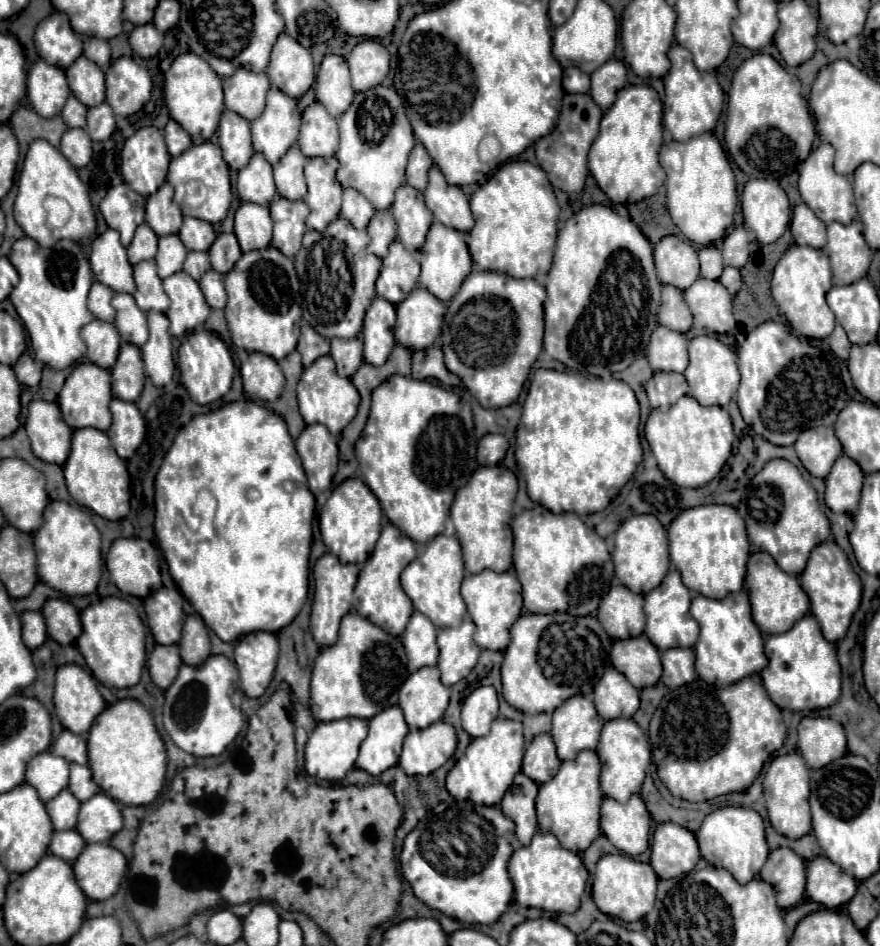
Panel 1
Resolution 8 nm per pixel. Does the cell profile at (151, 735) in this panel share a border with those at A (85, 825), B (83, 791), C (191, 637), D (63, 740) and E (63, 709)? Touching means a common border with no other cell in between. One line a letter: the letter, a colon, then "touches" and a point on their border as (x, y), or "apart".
A: touches (109, 796)
B: touches (93, 778)
C: apart
D: touches (87, 749)
E: touches (94, 719)

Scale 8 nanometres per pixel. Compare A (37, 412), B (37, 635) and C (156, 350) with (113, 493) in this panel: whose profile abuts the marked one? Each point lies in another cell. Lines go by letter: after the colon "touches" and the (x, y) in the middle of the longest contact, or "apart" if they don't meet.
A: touches (70, 447)
B: apart
C: apart

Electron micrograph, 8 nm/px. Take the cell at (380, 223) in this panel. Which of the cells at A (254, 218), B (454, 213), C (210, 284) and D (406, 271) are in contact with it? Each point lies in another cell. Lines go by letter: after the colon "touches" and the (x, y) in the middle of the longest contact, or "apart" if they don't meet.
A: apart
B: apart
C: apart
D: touches (387, 248)

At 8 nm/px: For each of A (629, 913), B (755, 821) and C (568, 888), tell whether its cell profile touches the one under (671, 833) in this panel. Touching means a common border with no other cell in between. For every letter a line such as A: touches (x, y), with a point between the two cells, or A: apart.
A: touches (654, 871)
B: touches (697, 845)
C: apart

